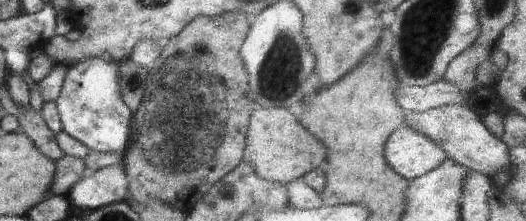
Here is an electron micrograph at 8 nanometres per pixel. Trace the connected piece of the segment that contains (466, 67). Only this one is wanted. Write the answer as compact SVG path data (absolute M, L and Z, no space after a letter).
M476 44L464 49L449 62L443 78L462 91L476 89L479 86L475 74L483 62L491 60L491 53L492 48Z

